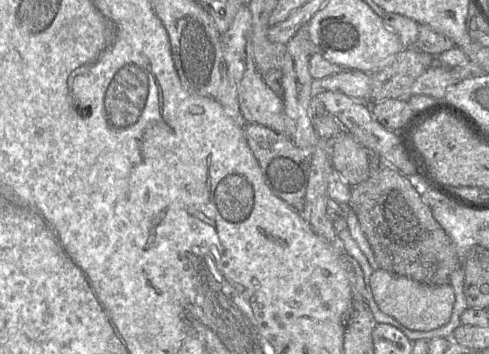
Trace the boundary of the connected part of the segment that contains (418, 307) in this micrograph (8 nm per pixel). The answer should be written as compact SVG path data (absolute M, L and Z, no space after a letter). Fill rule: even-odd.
M376 268L370 276L370 288L379 309L410 330L429 331L446 324L452 314L455 294L450 283L426 285L404 276Z

